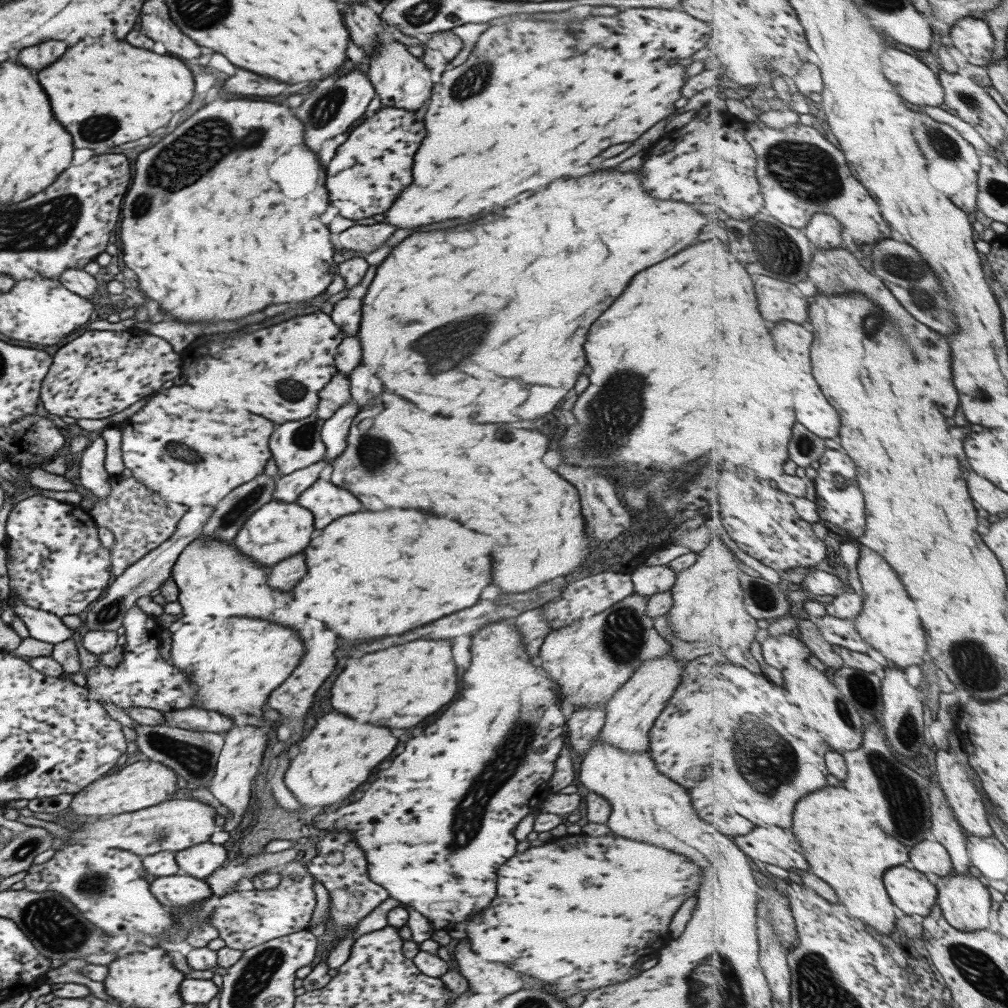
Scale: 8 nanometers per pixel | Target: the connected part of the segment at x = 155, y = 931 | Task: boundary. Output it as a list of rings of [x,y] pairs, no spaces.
[[[66,845],[57,850],[46,863],[33,865],[23,878],[25,889],[32,892],[53,890],[63,894],[80,912],[108,938],[120,941],[152,943],[165,938],[165,932],[175,923],[168,909],[158,902],[151,893],[150,883],[146,880],[147,870],[143,865],[143,857],[130,851],[99,850],[90,846]]]

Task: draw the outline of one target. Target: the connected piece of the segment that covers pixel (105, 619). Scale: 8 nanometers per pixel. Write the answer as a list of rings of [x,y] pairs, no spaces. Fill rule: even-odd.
[[[214,506],[188,509],[188,512],[182,518],[182,522],[178,521],[178,530],[175,530],[175,533],[166,542],[163,542],[158,548],[128,567],[122,575],[112,582],[112,586],[108,586],[106,596],[101,596],[91,604],[92,608],[86,614],[84,628],[89,631],[109,630],[119,632],[122,629],[124,615],[136,604],[136,600],[160,589],[168,581],[182,550],[194,539],[201,536],[203,526],[213,512]]]

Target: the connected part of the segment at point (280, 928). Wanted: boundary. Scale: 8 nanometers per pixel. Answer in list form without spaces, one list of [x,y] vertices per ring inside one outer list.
[[[295,860],[278,871],[280,882],[274,889],[232,890],[220,898],[220,906],[210,914],[210,924],[219,930],[219,937],[225,940],[226,947],[245,951],[280,936],[309,929],[317,905],[313,876],[305,865]]]

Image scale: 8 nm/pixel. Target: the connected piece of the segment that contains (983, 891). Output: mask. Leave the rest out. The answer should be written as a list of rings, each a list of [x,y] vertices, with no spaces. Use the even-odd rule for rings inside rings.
[[[953,873],[948,876],[940,877],[938,881],[939,890],[939,905],[944,909],[946,918],[960,930],[974,931],[986,930],[992,924],[992,910],[995,909],[990,894],[990,888],[971,874]]]

